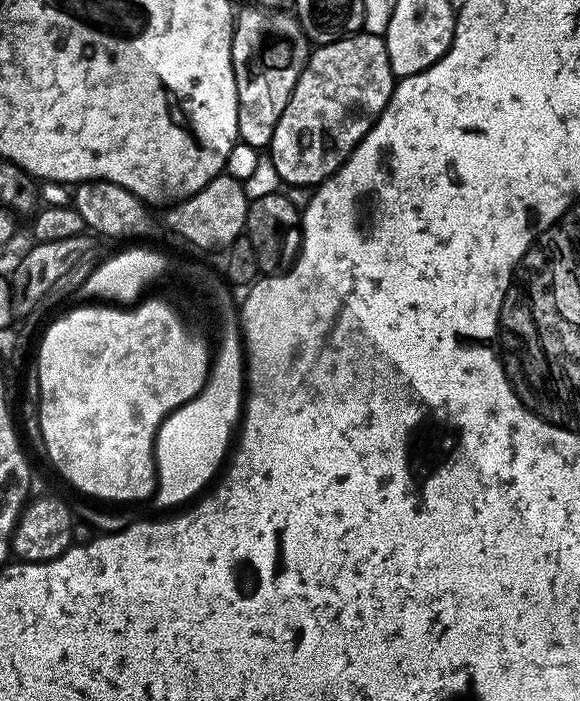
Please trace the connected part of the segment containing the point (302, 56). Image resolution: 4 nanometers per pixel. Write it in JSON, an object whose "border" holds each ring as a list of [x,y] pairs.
{"border":[[[279,8],[239,9],[232,29],[232,65],[238,86],[239,143],[264,150],[274,138],[274,126],[290,102],[290,94],[310,55],[310,41],[291,11]]]}

